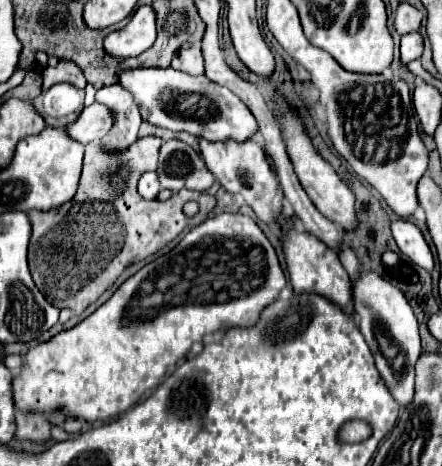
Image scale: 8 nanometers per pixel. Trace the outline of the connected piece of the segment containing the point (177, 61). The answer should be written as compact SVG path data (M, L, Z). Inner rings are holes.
M193 45L191 51L177 51L173 61L171 61L171 67L187 71L191 75L203 75L205 73L205 63L203 63L201 47Z

